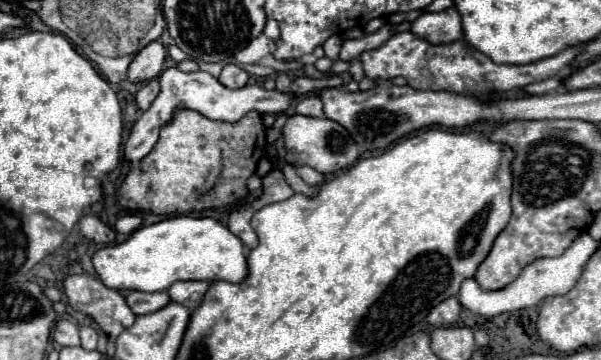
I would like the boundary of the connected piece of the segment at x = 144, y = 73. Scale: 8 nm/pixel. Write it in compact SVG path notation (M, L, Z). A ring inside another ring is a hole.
M160 41L148 43L130 63L128 67L128 79L132 83L144 83L154 77L158 77L164 69L164 59L166 59L166 49Z

